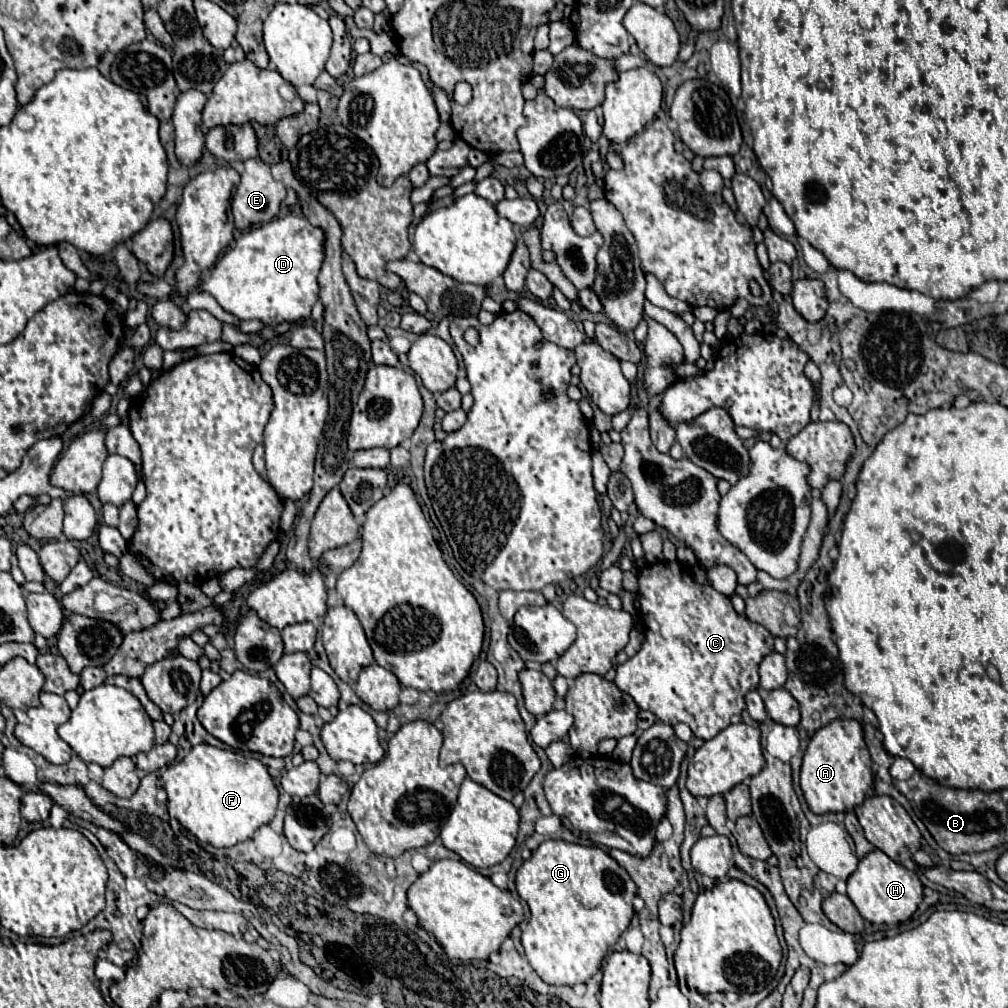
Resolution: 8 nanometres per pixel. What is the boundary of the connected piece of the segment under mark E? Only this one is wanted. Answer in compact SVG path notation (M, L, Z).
M247 160L241 182L233 194L231 208L239 230L273 220L279 214L279 204L285 198L285 186L271 176L267 164Z

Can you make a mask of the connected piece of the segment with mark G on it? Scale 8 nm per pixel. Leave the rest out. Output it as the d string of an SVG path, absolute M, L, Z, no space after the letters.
M545 840L529 860L521 864L517 870L517 892L529 904L531 920L523 930L521 944L525 948L525 956L535 972L547 984L567 984L573 986L577 982L587 982L603 962L609 946L613 946L621 932L629 926L635 910L633 910L633 896L637 888L627 876L627 870L619 866L605 850L599 846L583 846L571 844L565 840Z

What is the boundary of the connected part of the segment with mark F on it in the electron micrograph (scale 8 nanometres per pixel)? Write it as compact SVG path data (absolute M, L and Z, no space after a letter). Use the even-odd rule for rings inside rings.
M211 744L193 746L181 762L171 764L161 774L161 782L169 794L169 816L177 818L193 836L215 848L227 848L249 840L259 826L273 820L279 800L277 786L263 762Z

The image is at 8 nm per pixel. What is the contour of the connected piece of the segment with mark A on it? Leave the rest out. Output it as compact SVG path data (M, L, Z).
M839 718L819 728L809 740L801 766L801 790L815 814L847 812L861 804L873 784L871 754L863 740L863 728L855 720Z

